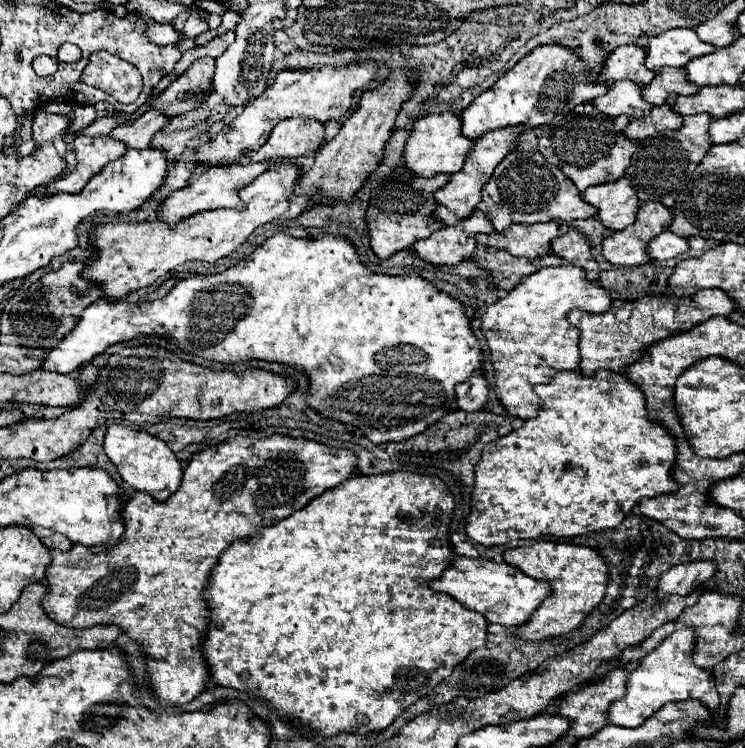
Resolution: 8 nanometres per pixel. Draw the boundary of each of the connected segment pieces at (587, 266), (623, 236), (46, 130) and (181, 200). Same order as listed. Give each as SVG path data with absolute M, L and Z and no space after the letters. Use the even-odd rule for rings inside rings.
M568 228L568 232L564 232L562 236L558 236L552 244L552 252L558 254L560 258L564 258L566 262L580 266L586 270L588 280L598 280L598 262L592 258L592 244L586 238L584 232L576 230L576 228Z
M646 202L638 210L636 224L602 242L602 252L606 260L614 266L642 266L648 258L650 242L668 230L674 214L660 202Z
M36 112L32 132L34 132L34 142L36 148L48 142L56 140L56 150L60 156L66 154L66 142L62 140L62 132L68 128L70 120L68 116L58 116L58 114L46 114L46 112Z
M226 164L226 166L214 166L206 172L202 172L200 176L196 176L188 186L180 188L180 190L174 190L168 198L164 198L158 208L156 208L156 220L168 224L168 226L176 226L180 220L184 218L190 218L192 214L196 212L202 212L202 210L214 210L214 208L224 208L224 206L232 206L238 198L238 190L248 186L250 182L254 182L262 172L264 168L268 168L268 164Z

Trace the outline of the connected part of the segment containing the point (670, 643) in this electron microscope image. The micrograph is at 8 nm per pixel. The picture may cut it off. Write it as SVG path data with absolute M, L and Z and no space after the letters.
M682 628L672 632L654 652L640 660L640 666L630 674L626 684L626 696L610 706L610 724L638 728L642 722L660 710L666 702L680 702L688 698L702 700L706 708L720 708L720 694L716 690L716 680L712 672L698 668L692 662L692 654L696 648L696 632L694 628Z

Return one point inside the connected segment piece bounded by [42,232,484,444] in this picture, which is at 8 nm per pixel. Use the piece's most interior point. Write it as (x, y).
(383, 353)

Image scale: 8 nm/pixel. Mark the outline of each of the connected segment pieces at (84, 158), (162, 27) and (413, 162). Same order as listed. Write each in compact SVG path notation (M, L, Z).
M76 136L72 148L78 160L76 168L70 174L50 182L44 196L54 196L56 192L80 192L94 174L126 152L126 146L118 144L110 136Z
M150 22L148 30L146 30L146 38L156 46L168 46L178 40L178 32L174 32L174 28L170 24Z
M442 112L442 114L428 114L414 122L414 130L410 140L404 148L406 166L418 176L432 176L432 174L456 174L462 170L466 156L474 148L476 140L470 140L462 134L462 120L458 112Z

